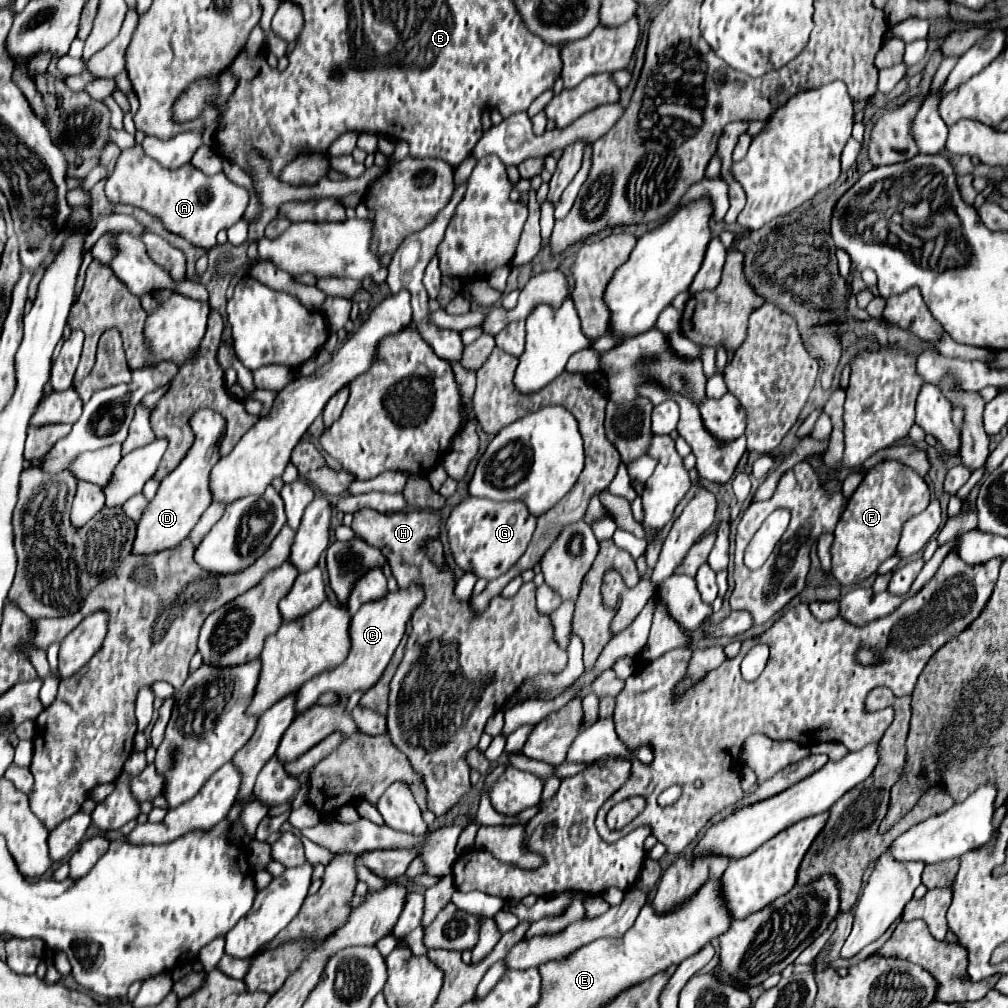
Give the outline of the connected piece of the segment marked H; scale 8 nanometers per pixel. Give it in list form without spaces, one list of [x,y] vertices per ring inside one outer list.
[[[360,509],[360,511],[354,513],[354,521],[352,521],[350,527],[352,527],[354,533],[358,533],[358,535],[360,535],[362,539],[366,539],[370,545],[382,549],[382,553],[388,557],[388,563],[390,563],[390,567],[392,567],[392,573],[394,573],[394,577],[396,577],[400,589],[410,589],[412,583],[424,589],[424,601],[422,601],[422,605],[418,605],[418,609],[414,609],[414,613],[412,613],[412,633],[410,633],[410,639],[408,639],[408,643],[406,643],[404,661],[402,661],[402,665],[398,667],[398,671],[396,671],[396,675],[394,675],[394,679],[392,679],[392,683],[390,683],[388,733],[390,733],[390,737],[392,737],[392,743],[398,745],[398,749],[402,749],[402,751],[408,755],[408,759],[410,759],[412,765],[414,765],[414,769],[422,773],[424,783],[426,783],[426,789],[428,789],[428,809],[430,809],[432,813],[436,813],[436,815],[444,815],[444,813],[452,811],[452,809],[470,793],[470,789],[472,789],[472,785],[470,785],[470,767],[468,767],[468,763],[466,763],[464,757],[466,757],[466,751],[468,751],[472,745],[478,743],[478,739],[480,739],[480,735],[482,735],[482,731],[484,731],[486,719],[488,719],[490,715],[494,715],[494,713],[504,705],[504,701],[506,701],[508,697],[512,697],[512,693],[514,693],[516,689],[522,687],[522,683],[524,683],[526,679],[534,679],[534,677],[538,677],[540,673],[542,673],[542,675],[546,675],[546,673],[558,675],[558,673],[568,665],[568,653],[566,653],[564,649],[560,649],[558,641],[554,639],[554,625],[552,625],[552,619],[550,619],[548,615],[540,615],[540,613],[536,611],[536,601],[534,601],[534,589],[536,589],[536,587],[534,587],[534,583],[524,583],[524,585],[520,587],[520,591],[518,591],[514,597],[510,597],[510,599],[506,599],[506,597],[502,597],[502,595],[494,597],[494,599],[490,601],[488,609],[486,609],[484,613],[480,613],[480,615],[472,615],[472,609],[470,609],[468,603],[460,603],[460,601],[454,599],[454,595],[452,595],[452,589],[454,589],[454,575],[452,575],[452,571],[440,571],[432,561],[428,561],[428,557],[426,557],[424,551],[422,551],[424,541],[426,541],[428,537],[438,537],[438,533],[440,533],[440,517],[438,517],[436,513],[432,513],[432,511],[400,511],[400,513],[392,513],[392,515],[382,515],[382,513],[378,513],[378,511],[374,511],[374,509]]]

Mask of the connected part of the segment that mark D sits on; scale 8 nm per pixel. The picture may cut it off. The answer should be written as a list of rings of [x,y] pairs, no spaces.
[[[200,409],[192,417],[192,429],[196,435],[196,441],[192,449],[188,451],[186,459],[168,475],[162,479],[156,497],[148,503],[148,507],[142,513],[142,519],[138,521],[136,539],[132,545],[132,555],[146,555],[146,553],[158,553],[162,549],[176,547],[180,541],[186,539],[190,529],[196,525],[200,515],[208,509],[212,503],[210,491],[208,491],[208,477],[210,469],[220,459],[218,443],[224,433],[224,417],[210,409]]]

